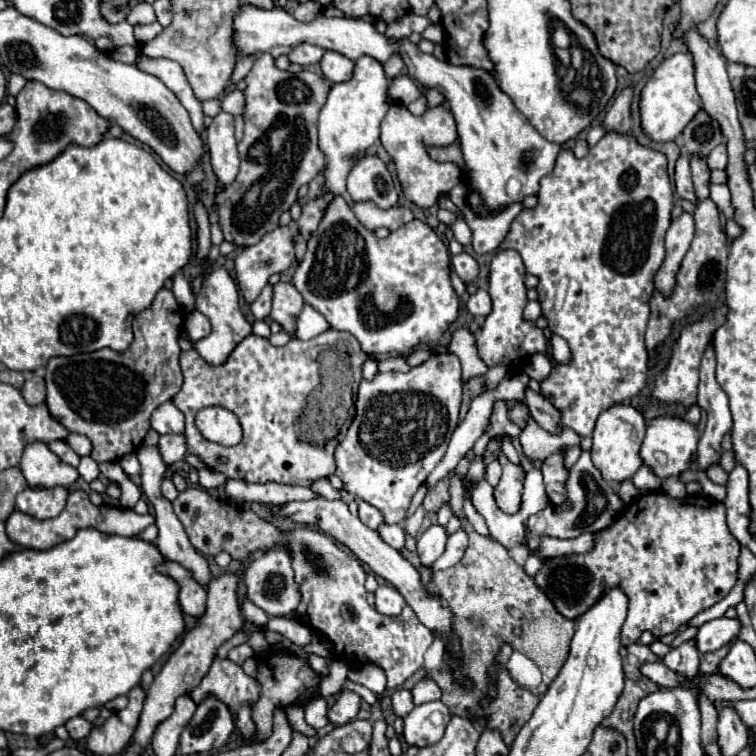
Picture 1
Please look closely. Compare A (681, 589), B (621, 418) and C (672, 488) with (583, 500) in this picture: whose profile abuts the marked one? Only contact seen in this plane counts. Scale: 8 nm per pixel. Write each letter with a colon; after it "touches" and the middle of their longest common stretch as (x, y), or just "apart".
A: touches (614, 520)
B: touches (599, 471)
C: apart

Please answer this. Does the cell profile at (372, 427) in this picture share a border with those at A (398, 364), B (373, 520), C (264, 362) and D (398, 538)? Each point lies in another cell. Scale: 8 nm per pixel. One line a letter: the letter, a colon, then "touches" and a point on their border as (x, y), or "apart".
A: touches (397, 370)
B: touches (373, 506)
C: touches (336, 448)
D: touches (391, 524)

